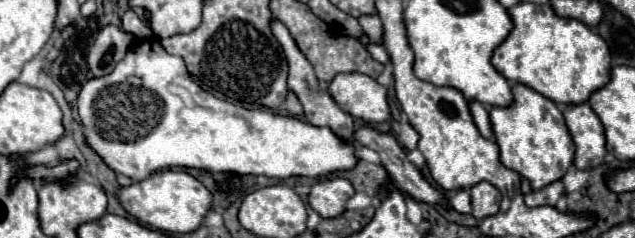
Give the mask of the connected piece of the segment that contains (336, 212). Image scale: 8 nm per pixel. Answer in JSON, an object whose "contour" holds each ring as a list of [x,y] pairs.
{"contour":[[[329,178],[317,182],[309,192],[309,204],[321,218],[337,218],[345,212],[347,200],[355,194],[345,178]]]}

